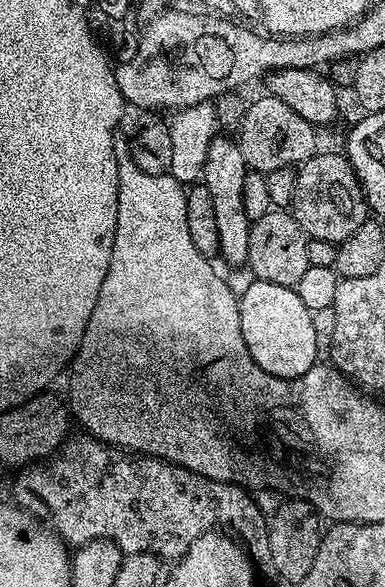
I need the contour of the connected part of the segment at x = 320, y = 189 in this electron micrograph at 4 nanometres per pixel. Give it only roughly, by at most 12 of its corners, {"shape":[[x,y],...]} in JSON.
{"shape":[[317,151],[296,168],[292,217],[341,244],[369,219],[347,155]]}

